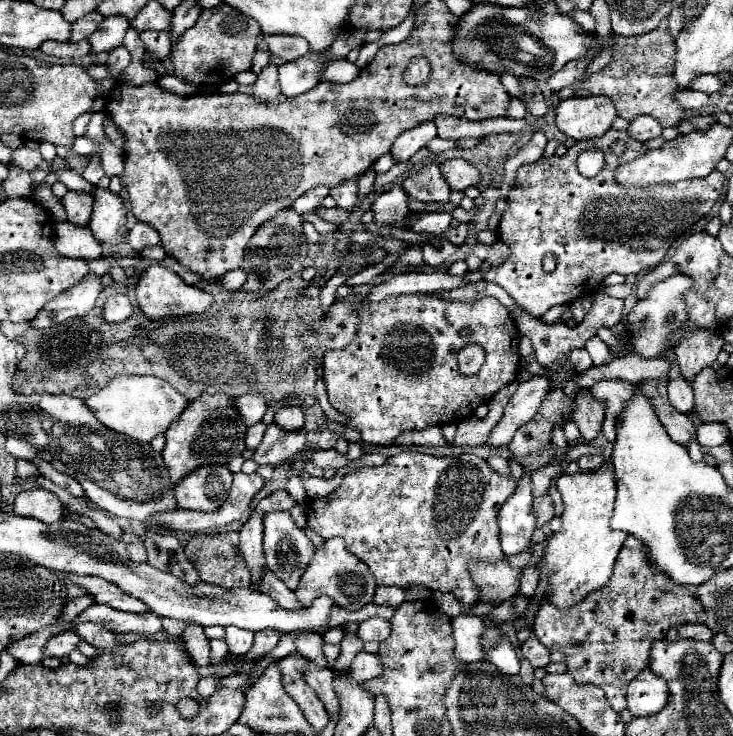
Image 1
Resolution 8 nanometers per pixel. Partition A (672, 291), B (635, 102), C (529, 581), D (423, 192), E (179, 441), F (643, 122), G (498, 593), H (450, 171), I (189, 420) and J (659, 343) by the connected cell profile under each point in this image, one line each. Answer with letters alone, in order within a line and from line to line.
A J
B
C
D
E I
F
G
H

